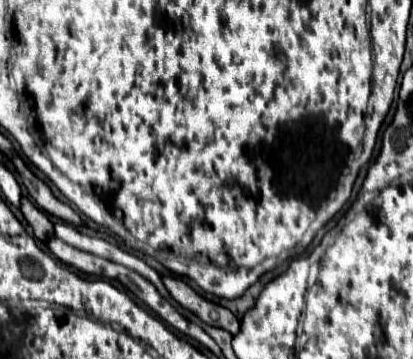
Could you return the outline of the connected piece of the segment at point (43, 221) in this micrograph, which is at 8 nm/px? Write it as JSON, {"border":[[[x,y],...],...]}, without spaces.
{"border":[[[22,198],[20,210],[22,210],[24,218],[28,220],[28,224],[32,226],[32,230],[34,230],[34,234],[36,234],[38,240],[48,242],[50,238],[54,238],[54,224],[52,224],[50,218],[48,218],[42,210],[38,210],[28,198]]]}

